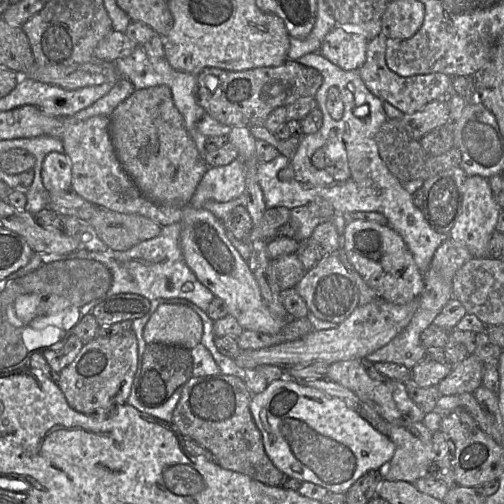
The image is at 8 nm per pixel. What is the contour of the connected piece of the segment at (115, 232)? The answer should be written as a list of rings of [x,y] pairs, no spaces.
[[[96,208],[89,222],[98,237],[113,251],[125,251],[155,238],[162,229],[162,226],[147,217],[104,208]]]

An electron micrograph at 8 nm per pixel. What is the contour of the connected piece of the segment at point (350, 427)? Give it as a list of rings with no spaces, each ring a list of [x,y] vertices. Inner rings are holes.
[[[289,377],[268,383],[265,390],[253,395],[250,412],[261,432],[267,456],[281,472],[300,482],[320,485],[333,493],[346,493],[368,471],[384,469],[395,453],[396,446],[389,436],[376,430],[342,399],[304,386]]]

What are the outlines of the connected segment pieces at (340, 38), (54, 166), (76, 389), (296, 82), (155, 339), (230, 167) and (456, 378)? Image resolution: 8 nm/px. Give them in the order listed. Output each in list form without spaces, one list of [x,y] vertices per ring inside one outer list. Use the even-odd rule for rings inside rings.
[[[337,24],[325,36],[319,52],[345,71],[359,70],[366,61],[368,42],[361,32]]]
[[[49,153],[42,164],[41,177],[48,193],[71,191],[71,163],[64,153]]]
[[[131,330],[110,337],[95,337],[83,344],[75,359],[58,374],[57,386],[68,405],[83,414],[94,415],[108,407],[126,404],[137,369],[138,342]]]
[[[290,59],[278,66],[243,71],[206,67],[196,79],[197,101],[206,114],[229,127],[248,128],[264,125],[270,113],[280,106],[287,107],[304,97],[315,98],[323,82],[318,70]]]
[[[159,305],[143,329],[147,344],[169,344],[189,350],[201,342],[202,334],[201,318],[184,305]]]
[[[238,157],[224,166],[207,167],[189,205],[203,208],[207,201],[228,202],[245,190],[246,167]]]
[[[471,354],[456,364],[452,371],[438,384],[438,391],[443,396],[459,396],[474,393],[482,385],[484,363]]]

